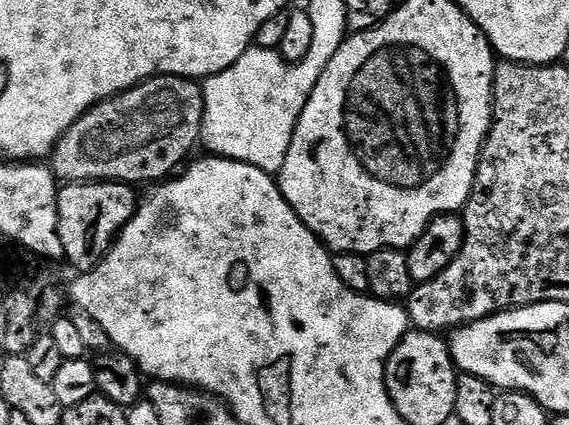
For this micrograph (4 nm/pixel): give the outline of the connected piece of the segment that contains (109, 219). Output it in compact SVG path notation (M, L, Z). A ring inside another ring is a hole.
M72 182L64 185L57 200L57 216L59 217L59 235L63 258L76 266L76 271L92 270L111 249L111 243L119 236L119 231L127 225L137 209L137 197L126 182Z

